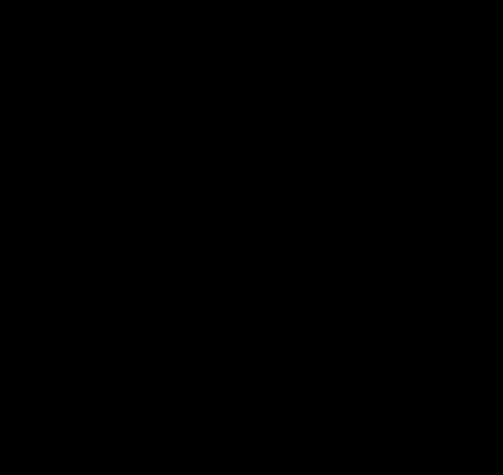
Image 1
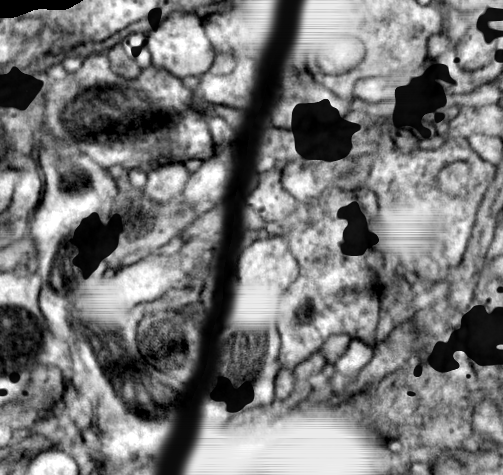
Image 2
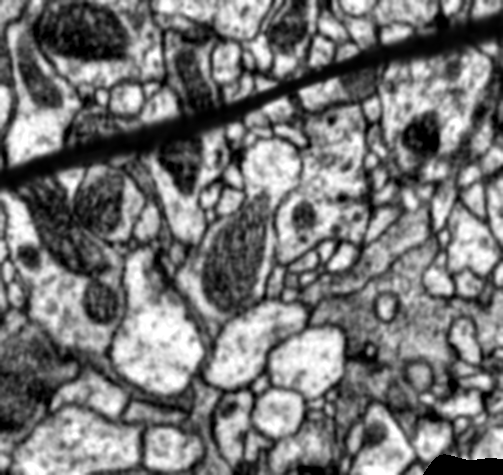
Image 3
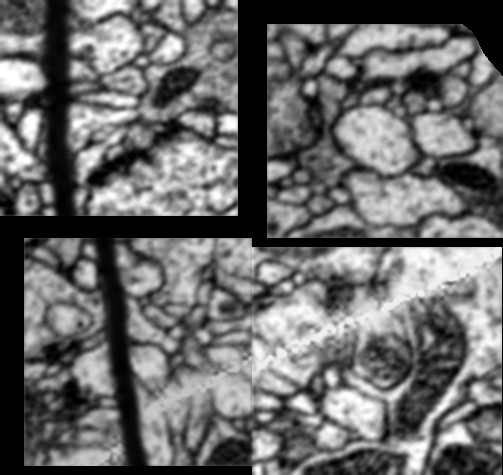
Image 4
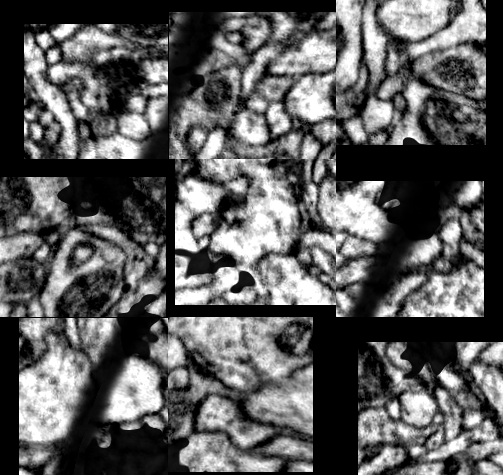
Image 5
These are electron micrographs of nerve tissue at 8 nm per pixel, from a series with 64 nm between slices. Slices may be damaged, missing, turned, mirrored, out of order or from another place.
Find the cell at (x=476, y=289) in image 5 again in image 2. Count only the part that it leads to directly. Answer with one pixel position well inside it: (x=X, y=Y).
(x=454, y=177)

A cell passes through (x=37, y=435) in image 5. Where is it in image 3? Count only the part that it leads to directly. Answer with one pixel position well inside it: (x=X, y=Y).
(x=159, y=349)

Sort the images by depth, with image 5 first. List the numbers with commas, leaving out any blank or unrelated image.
5, 4, 2, 3

